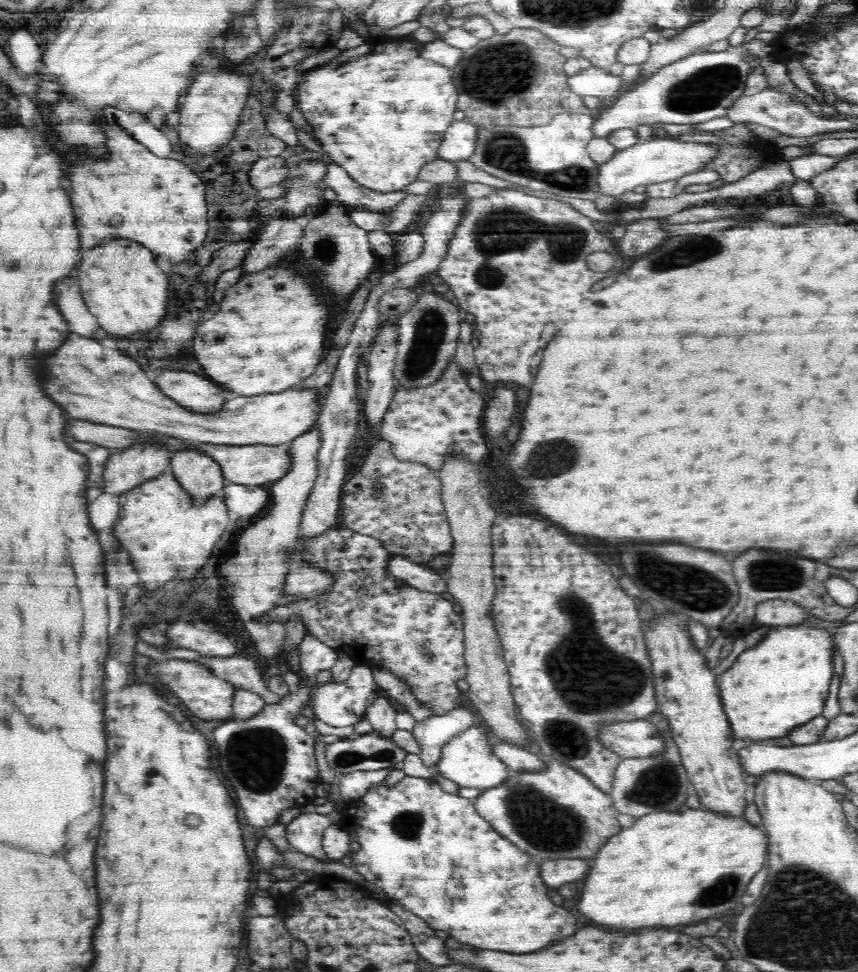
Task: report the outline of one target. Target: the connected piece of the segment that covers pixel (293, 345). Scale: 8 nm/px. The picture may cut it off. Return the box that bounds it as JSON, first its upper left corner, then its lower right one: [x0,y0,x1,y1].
[194,263,332,396]

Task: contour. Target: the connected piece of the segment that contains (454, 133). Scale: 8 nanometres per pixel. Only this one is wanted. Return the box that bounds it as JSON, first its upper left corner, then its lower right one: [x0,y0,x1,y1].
[437,118,478,163]

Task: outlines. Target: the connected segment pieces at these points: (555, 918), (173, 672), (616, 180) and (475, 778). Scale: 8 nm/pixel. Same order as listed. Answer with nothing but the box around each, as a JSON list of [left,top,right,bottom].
[[338,776,578,954],[148,659,235,722],[596,134,719,198],[433,724,510,791]]

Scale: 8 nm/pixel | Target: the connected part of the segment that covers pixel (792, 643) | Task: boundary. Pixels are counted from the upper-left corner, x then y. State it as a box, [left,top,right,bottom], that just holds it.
[719,625,833,743]

